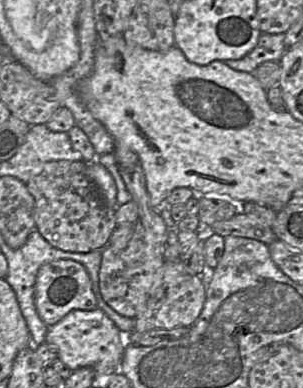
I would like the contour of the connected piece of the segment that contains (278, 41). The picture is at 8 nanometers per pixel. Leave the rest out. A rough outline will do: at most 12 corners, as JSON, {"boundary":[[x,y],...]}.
{"boundary":[[262,33],[256,47],[237,60],[234,70],[254,73],[286,52],[285,34]]}

